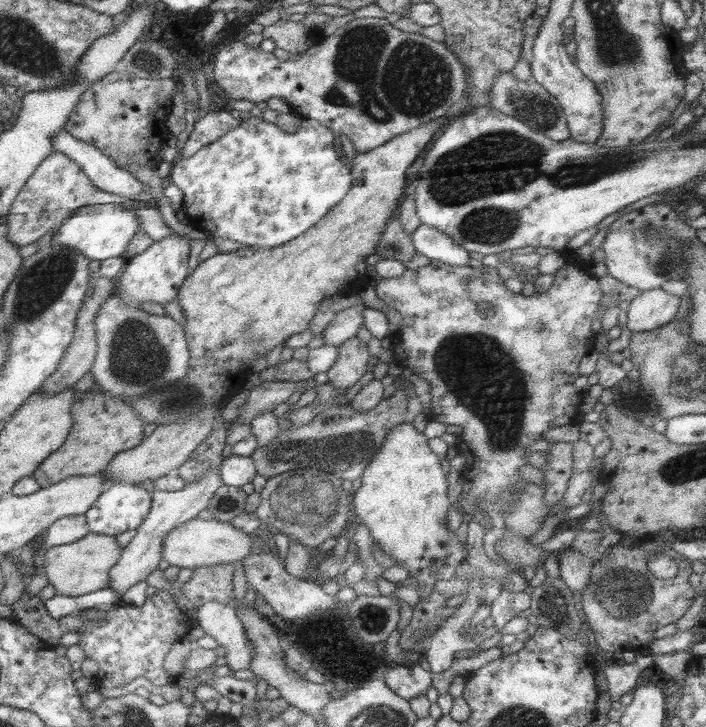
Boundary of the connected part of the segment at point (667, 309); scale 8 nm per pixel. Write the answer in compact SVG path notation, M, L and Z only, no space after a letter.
M661 288L641 291L630 302L627 327L634 332L654 330L674 320L680 297Z

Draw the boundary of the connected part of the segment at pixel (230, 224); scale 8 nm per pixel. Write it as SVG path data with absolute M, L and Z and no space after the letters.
M245 115L241 123L233 130L230 130L228 134L224 134L222 138L218 138L218 140L204 146L190 158L179 158L174 161L167 183L176 185L182 191L184 196L182 206L187 210L188 224L192 225L193 228L201 230L204 233L214 234L214 236L229 238L238 244L242 244L242 247L256 249L256 251L268 251L281 246L288 242L288 240L292 240L292 238L296 238L309 228L312 228L322 217L326 216L326 213L329 212L332 206L336 206L342 198L346 197L348 191L350 191L350 187L352 187L352 174L350 174L350 168L338 156L339 152L335 147L337 140L338 134L323 126L319 121L303 119L300 128L294 134L288 134L288 132L284 132L278 126L272 124L272 122L266 122L262 118Z

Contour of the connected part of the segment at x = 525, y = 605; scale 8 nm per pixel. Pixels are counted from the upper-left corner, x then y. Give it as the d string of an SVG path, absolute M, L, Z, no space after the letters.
M502 590L500 595L492 603L491 617L494 619L496 636L512 618L522 611L530 609L532 591L510 592Z

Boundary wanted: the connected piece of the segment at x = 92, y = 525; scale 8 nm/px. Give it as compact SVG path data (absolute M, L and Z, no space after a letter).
M111 482L92 506L85 512L86 522L89 529L96 534L116 536L127 530L137 529L148 516L151 509L151 492L141 487L140 484L133 485L128 482Z

